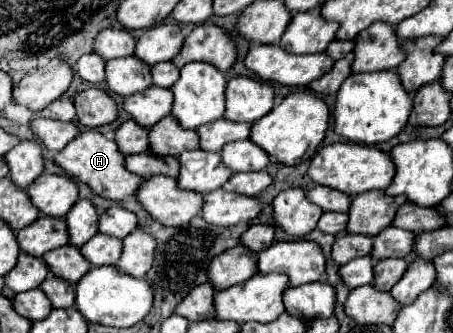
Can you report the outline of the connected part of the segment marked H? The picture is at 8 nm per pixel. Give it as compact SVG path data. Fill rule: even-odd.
M97 130L81 132L73 142L69 142L67 148L63 148L55 162L73 178L89 184L95 194L109 198L109 200L125 200L133 196L145 178L139 178L137 174L131 174L125 170L125 154L119 150L115 140L107 140Z

